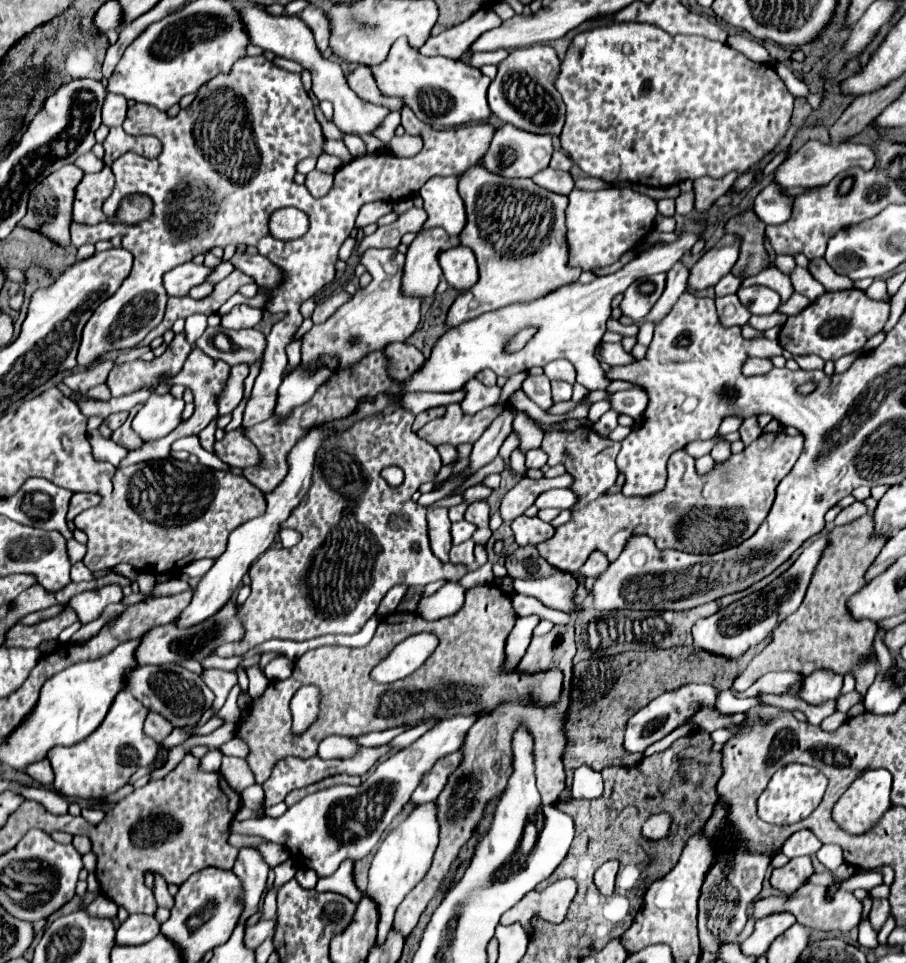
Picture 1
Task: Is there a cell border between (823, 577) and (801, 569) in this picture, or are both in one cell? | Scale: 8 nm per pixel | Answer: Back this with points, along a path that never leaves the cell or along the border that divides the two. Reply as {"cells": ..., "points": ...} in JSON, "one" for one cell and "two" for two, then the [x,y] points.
{"cells":"two","points":[[796,610],[802,604],[806,590],[810,585],[814,568],[816,568],[816,564],[821,560],[822,552],[827,548],[828,537]]}

